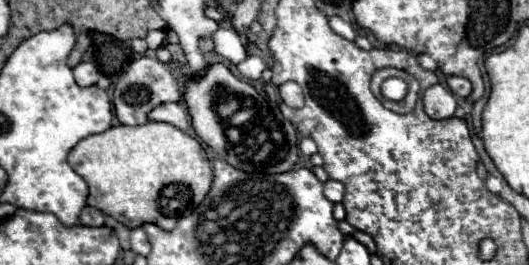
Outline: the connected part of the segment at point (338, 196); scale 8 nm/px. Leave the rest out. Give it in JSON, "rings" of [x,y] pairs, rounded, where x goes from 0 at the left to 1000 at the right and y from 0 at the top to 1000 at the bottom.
{"rings":[[[622,675],[622,683],[614,691],[614,743],[618,743],[622,758],[641,766],[641,758],[648,751],[648,736],[652,736],[652,706],[648,706],[641,683]]]}

